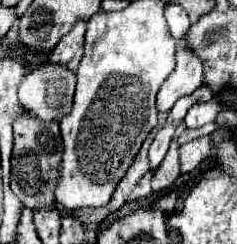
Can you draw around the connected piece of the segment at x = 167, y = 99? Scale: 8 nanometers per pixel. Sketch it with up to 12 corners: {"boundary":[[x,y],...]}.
{"boundary":[[177,39],[177,65],[157,95],[157,111],[201,87],[203,63]]}

